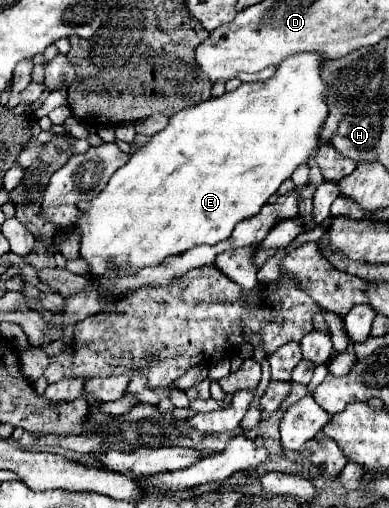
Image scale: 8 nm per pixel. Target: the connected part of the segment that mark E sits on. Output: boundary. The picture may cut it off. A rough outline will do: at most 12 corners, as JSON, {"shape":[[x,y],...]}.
{"shape":[[320,52],[176,112],[80,204],[102,276],[226,240],[320,146]]}

